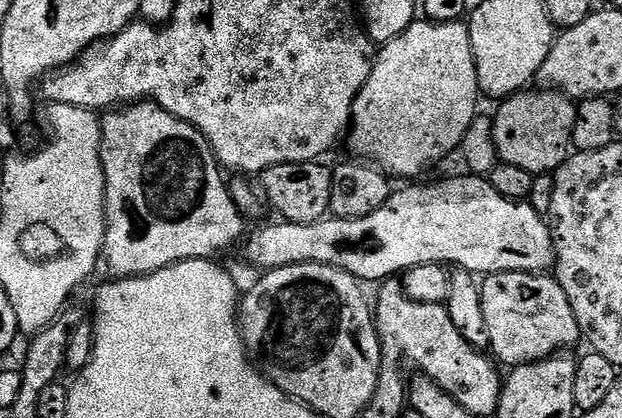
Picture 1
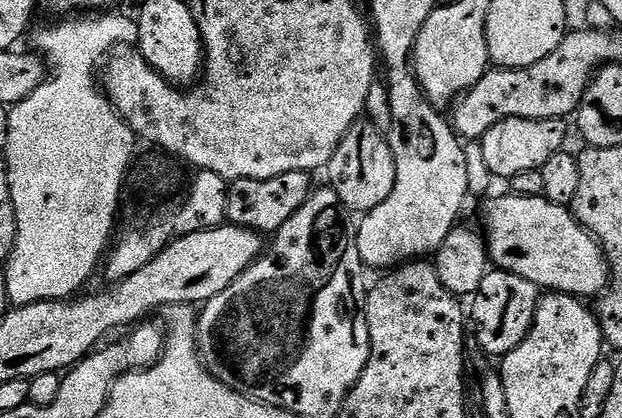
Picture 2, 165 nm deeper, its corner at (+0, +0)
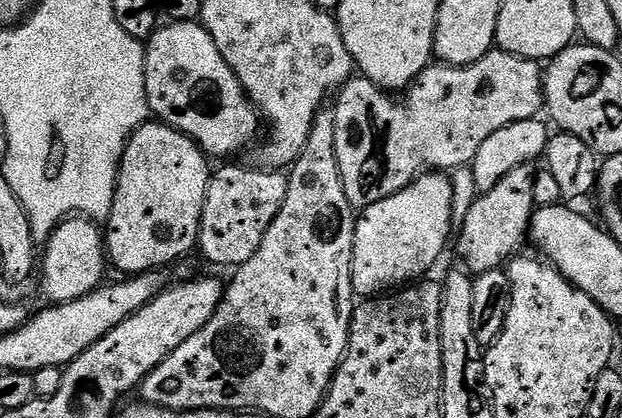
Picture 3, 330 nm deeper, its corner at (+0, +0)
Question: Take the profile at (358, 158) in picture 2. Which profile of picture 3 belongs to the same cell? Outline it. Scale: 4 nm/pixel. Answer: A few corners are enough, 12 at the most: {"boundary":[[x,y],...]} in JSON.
{"boundary":[[499,50],[429,64],[404,100],[339,89],[356,210],[546,108],[541,65]]}

